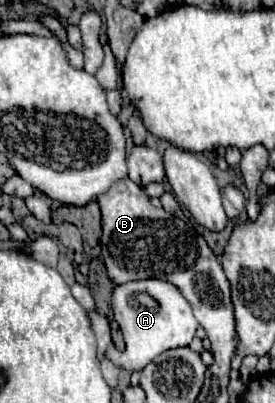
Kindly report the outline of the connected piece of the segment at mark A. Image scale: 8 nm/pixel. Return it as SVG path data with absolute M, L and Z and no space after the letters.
M144 279L116 285L112 293L112 311L126 341L124 351L118 355L118 367L126 371L142 371L160 353L174 347L186 347L198 329L198 321L190 303L172 283L162 279Z

